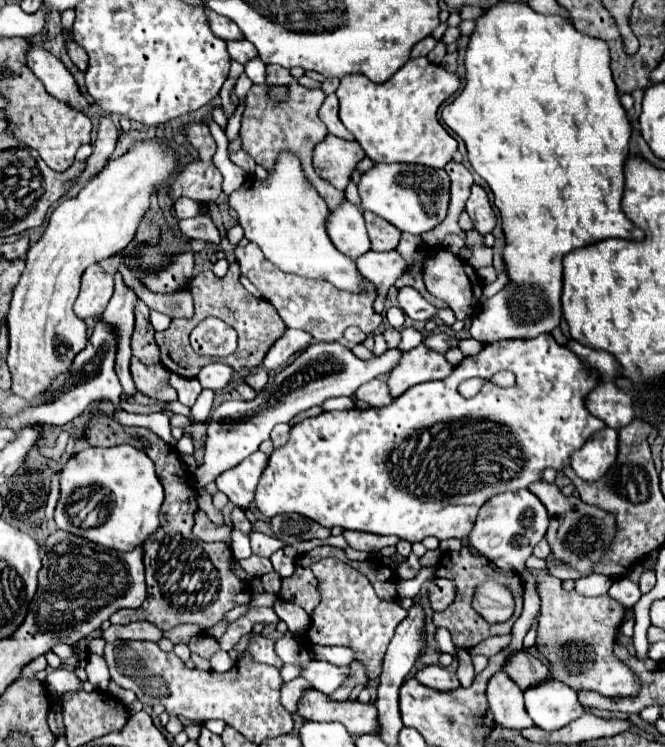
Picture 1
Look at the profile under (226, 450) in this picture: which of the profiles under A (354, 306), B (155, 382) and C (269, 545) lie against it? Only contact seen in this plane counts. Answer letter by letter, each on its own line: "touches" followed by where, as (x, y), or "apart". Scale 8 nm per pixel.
A: touches (327, 342)
B: apart
C: apart

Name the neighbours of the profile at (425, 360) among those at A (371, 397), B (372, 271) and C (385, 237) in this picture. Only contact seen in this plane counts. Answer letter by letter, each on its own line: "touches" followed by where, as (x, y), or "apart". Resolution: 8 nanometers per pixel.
A: touches (389, 388)
B: apart
C: apart

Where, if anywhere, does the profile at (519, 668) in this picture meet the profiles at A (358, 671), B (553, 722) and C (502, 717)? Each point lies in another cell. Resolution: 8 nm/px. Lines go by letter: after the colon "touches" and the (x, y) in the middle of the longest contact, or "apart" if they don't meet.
A: apart
B: touches (536, 683)
C: touches (512, 680)

